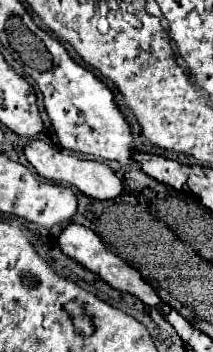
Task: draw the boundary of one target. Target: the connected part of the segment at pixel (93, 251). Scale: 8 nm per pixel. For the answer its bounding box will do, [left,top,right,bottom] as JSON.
[59,223,163,309]

